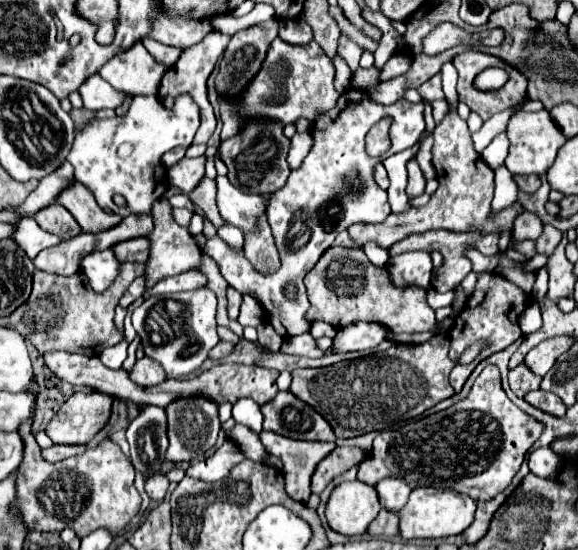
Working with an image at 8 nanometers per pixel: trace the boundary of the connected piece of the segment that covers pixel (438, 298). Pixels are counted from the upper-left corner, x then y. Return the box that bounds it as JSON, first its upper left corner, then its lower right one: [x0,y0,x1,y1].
[427,288,453,308]

